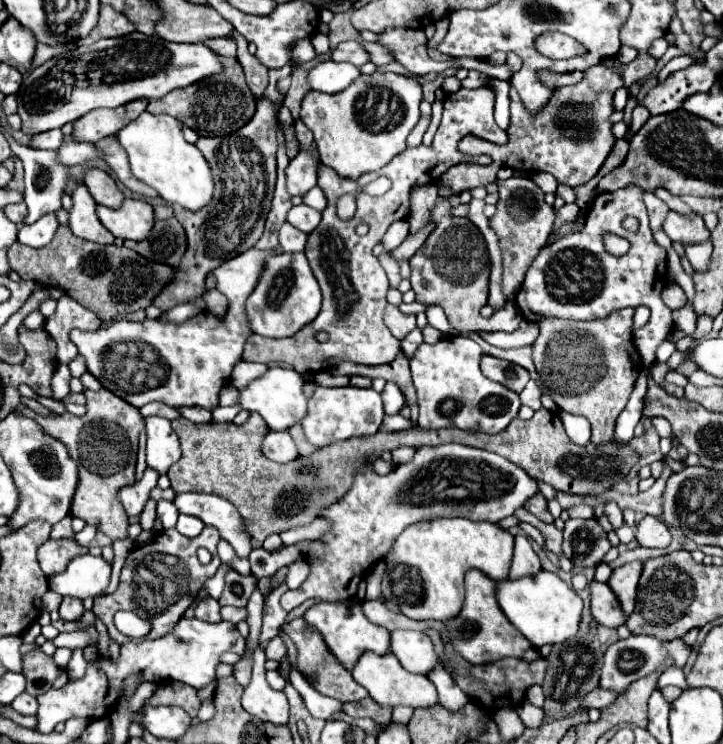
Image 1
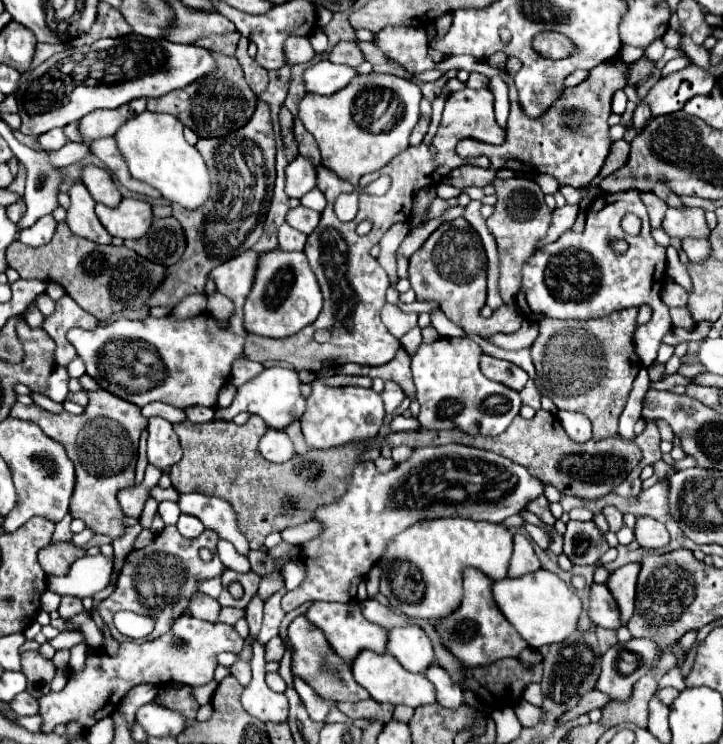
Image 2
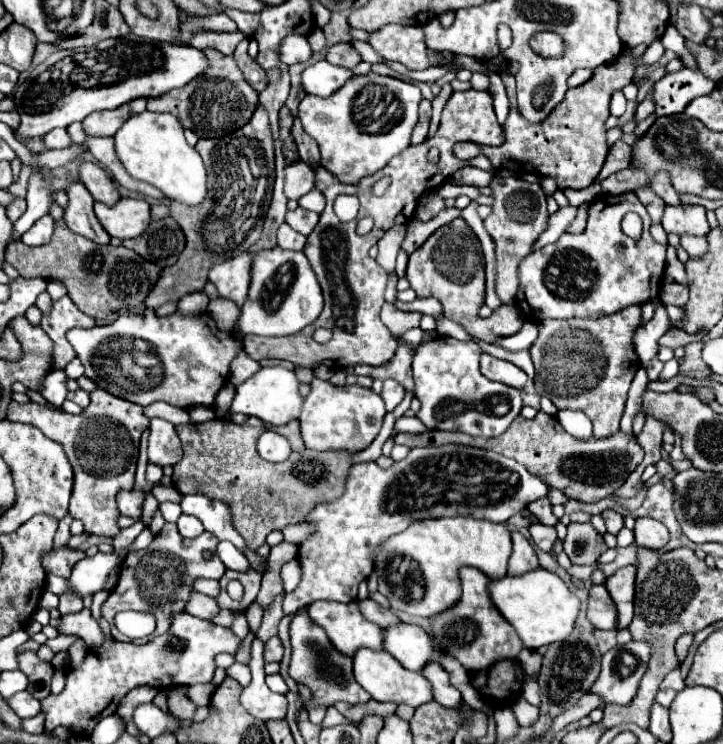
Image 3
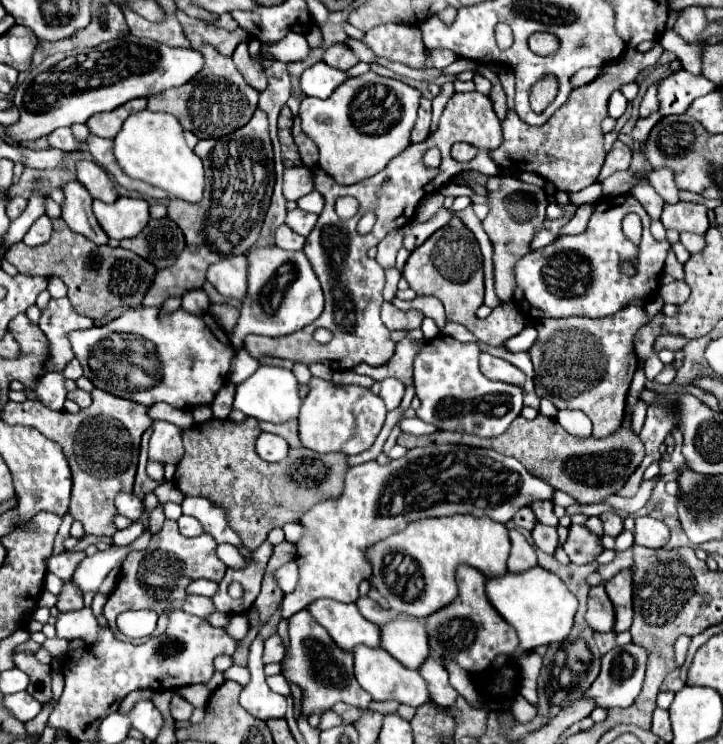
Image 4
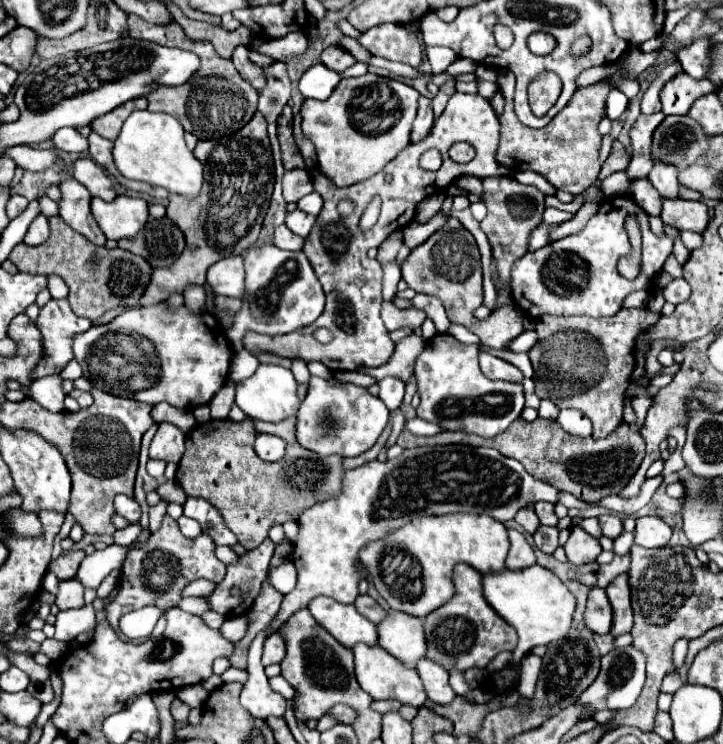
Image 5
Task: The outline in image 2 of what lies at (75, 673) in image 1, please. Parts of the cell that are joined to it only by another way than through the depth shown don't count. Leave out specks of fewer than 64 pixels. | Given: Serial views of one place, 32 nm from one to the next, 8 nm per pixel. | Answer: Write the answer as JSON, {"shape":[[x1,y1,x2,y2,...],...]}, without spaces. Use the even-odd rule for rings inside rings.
{"shape":[[82,642,82,644,76,644,74,648,70,648,70,670,80,670,80,666,84,666,84,658,86,658,86,650,88,646]]}

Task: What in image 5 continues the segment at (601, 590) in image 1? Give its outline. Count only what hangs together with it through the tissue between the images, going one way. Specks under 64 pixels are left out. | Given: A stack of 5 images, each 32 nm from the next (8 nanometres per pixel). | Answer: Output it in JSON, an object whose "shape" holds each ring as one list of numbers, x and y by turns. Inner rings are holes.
{"shape":[[592,588,588,596,588,604,584,610,584,624,594,634,608,634,612,626,612,608,608,596,602,588]]}

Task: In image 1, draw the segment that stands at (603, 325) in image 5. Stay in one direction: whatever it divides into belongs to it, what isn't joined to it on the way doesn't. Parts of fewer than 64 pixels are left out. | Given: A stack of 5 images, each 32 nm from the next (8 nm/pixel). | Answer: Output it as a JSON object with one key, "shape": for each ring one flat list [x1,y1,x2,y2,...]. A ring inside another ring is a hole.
{"shape":[[634,308,612,312,602,320,540,320,540,336,532,344,532,358,538,372,538,386,560,410,582,414,592,424,592,442,608,442,614,436,618,414,640,374,642,358,632,342]]}

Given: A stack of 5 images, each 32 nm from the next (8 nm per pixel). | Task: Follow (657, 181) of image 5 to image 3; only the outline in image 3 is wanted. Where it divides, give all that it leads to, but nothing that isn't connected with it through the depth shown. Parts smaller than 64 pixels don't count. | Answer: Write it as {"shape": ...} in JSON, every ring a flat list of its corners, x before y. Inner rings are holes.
{"shape":[[658,172,652,176,650,180,650,186,654,188,654,192,666,202,666,204,680,204,680,198,678,198,678,192,672,188,672,182,670,182,670,176,668,172]]}

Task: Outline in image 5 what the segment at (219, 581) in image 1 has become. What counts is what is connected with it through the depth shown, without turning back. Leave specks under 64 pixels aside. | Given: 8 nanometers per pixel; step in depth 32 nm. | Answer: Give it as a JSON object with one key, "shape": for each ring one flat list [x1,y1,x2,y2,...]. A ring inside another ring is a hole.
{"shape":[[196,580,196,582,190,582,186,586,184,596,206,596,206,594,212,594,212,590,214,590,212,582,208,582,208,580]]}

